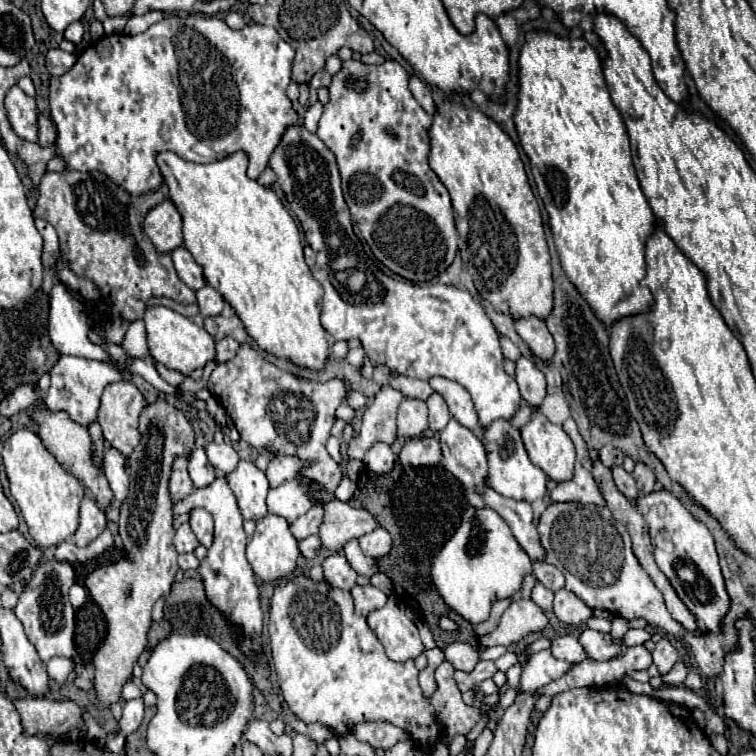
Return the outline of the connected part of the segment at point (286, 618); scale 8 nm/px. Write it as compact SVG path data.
M301 574L301 594L297 594L297 582L285 580L275 586L269 614L271 614L269 640L271 640L273 664L275 664L275 672L277 672L283 698L289 704L291 712L295 712L307 724L321 722L329 726L337 736L343 736L347 734L347 728L363 720L391 722L411 732L411 738L415 744L419 744L417 746L419 750L429 752L429 748L439 740L441 732L447 734L445 742L449 744L455 734L467 734L481 718L479 708L467 706L463 702L461 692L453 678L455 668L447 660L444 660L435 670L437 692L431 698L423 698L419 682L417 682L419 670L415 662L407 660L407 662L397 664L387 658L381 642L369 630L367 620L361 616L355 616L353 598L349 590L341 590L335 586L329 586L327 590L327 582L315 582Z

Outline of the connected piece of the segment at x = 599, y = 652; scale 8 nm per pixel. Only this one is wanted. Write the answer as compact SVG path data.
M589 628L581 632L579 642L583 644L589 658L593 658L593 660L607 662L607 660L617 658L621 654L621 644L617 640L613 644L613 638L609 634L601 634L601 632L595 632L595 630L589 630Z

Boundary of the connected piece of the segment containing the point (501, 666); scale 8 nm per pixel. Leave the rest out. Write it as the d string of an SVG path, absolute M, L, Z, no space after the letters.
M509 650L507 654L503 654L501 658L495 660L495 666L497 666L497 670L509 670L511 666L517 664L517 660L519 660L519 654L513 652L513 650Z

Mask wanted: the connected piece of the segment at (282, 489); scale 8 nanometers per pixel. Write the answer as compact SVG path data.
M297 476L269 490L267 508L271 514L283 516L287 522L295 522L313 506L313 502L331 500L335 500L335 494L327 492L323 486L317 486L317 482L309 482L305 476Z

